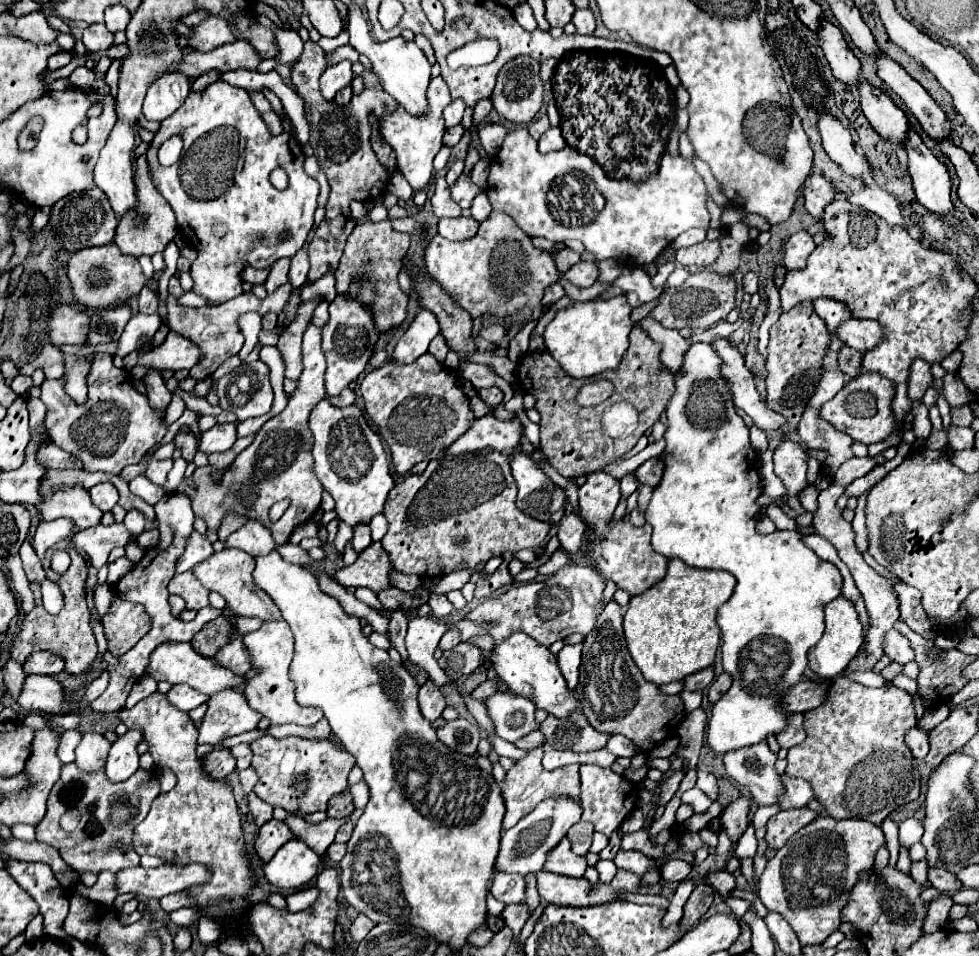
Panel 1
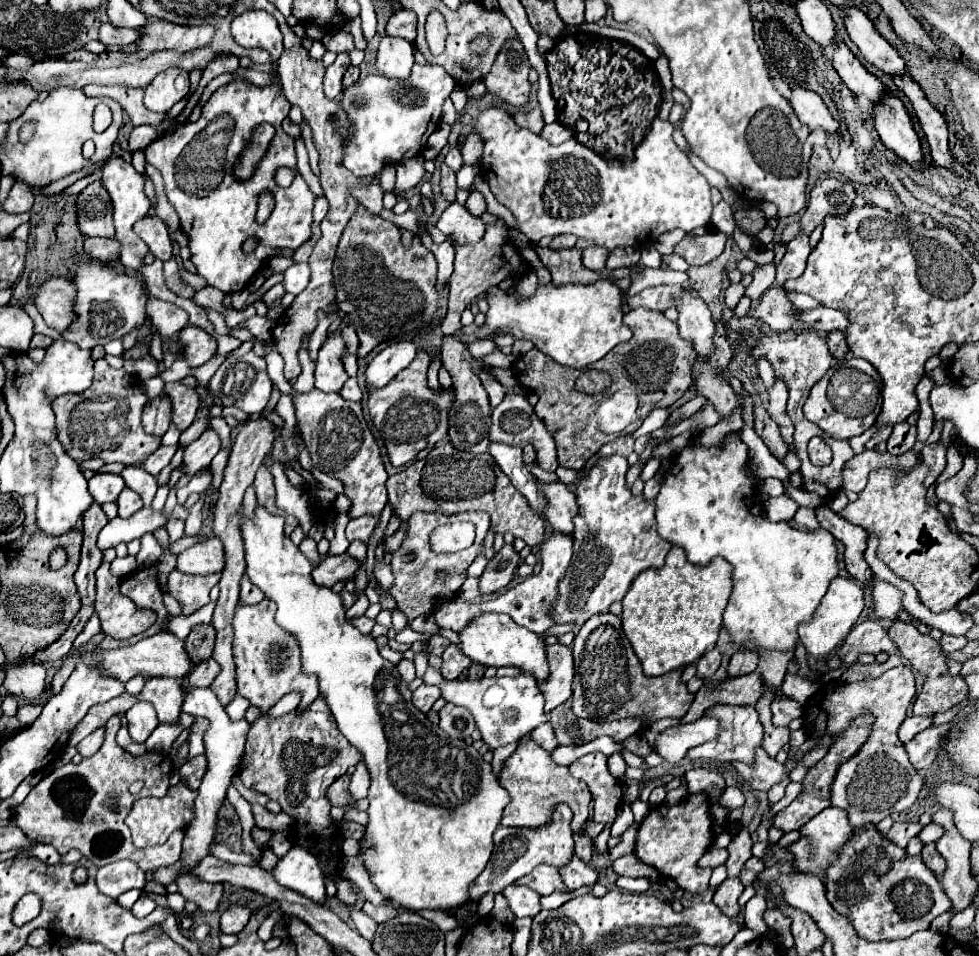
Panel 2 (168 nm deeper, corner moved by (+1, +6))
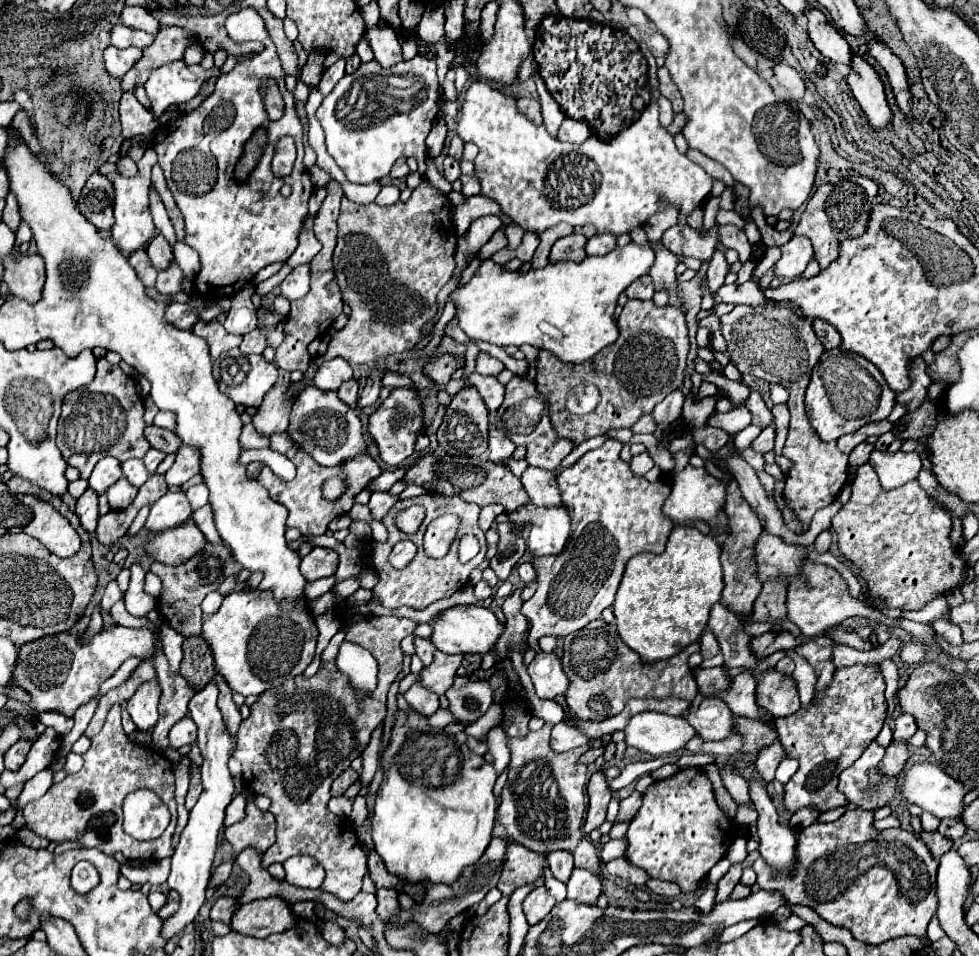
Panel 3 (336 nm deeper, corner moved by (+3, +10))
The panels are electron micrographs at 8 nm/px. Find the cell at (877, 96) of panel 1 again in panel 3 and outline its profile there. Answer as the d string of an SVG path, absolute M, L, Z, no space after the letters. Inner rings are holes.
M807 5L805 9L805 17L807 17L807 31L809 37L813 41L813 45L831 61L841 61L845 65L849 65L851 59L851 49L849 43L845 41L845 37L827 21L827 17L819 11Z

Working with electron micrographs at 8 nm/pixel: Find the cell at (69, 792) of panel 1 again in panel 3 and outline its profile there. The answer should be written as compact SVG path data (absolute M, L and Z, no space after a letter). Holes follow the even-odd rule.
M121 705L111 707L103 729L91 737L91 747L83 755L83 759L85 765L79 773L69 775L63 785L53 785L41 799L29 801L25 805L23 815L27 827L39 837L47 837L53 843L81 841L85 847L97 847L107 855L121 853L129 861L159 861L171 857L171 837L177 826L177 803L173 797L175 777L171 771L171 763L161 753L155 753L153 749L147 751L145 747L129 741L121 727ZM137 789L155 791L167 803L173 815L163 837L155 839L155 843L139 843L121 827L123 799Z

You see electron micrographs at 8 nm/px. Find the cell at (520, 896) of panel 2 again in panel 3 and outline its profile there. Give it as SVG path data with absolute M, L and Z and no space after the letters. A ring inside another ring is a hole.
M539 887L539 889L531 891L527 895L527 899L523 901L523 911L525 911L527 923L535 925L537 921L541 921L553 909L555 903L557 903L555 897L551 897L545 887Z

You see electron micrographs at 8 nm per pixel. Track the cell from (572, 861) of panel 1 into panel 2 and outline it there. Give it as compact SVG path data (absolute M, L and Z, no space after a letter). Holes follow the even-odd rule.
M573 855L571 861L563 865L563 869L559 869L559 873L569 889L579 889L583 885L593 885L597 881L597 871L591 865L583 863L577 855Z

